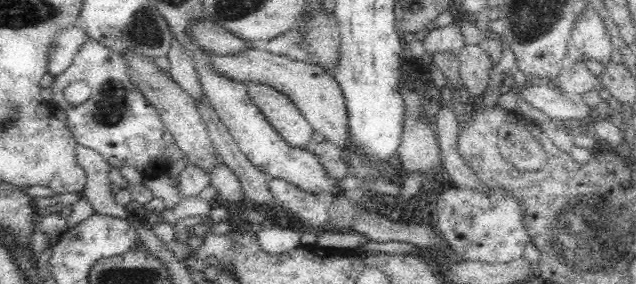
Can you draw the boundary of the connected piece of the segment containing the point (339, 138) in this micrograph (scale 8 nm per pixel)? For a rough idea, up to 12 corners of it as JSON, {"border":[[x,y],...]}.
{"border":[[251,48],[211,55],[213,71],[289,97],[341,152],[343,91],[319,65]]}

